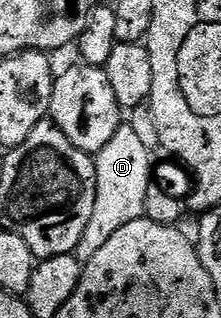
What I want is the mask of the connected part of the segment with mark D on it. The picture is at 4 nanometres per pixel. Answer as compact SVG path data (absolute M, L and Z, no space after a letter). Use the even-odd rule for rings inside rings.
M128 123L116 130L114 137L97 152L95 162L97 191L94 209L74 252L81 264L88 263L118 229L144 215L146 191L152 184L150 153L139 133Z

